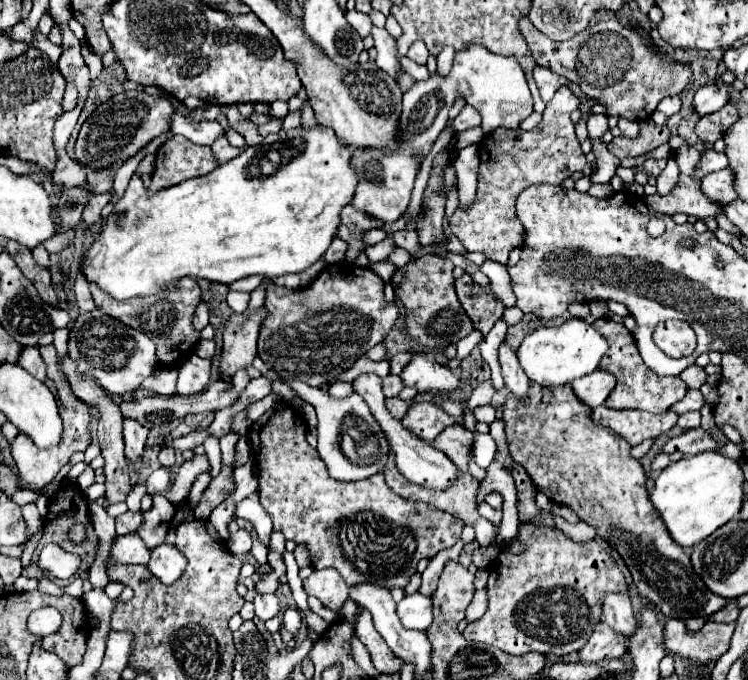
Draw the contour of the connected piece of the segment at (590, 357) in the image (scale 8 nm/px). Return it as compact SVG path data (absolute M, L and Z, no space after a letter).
M573 317L563 325L539 327L533 333L529 333L523 339L517 355L523 371L531 381L537 381L543 387L551 387L551 385L573 383L585 373L591 373L593 369L597 369L607 349L609 345L605 343L605 337L601 337L601 333L597 333L591 323Z

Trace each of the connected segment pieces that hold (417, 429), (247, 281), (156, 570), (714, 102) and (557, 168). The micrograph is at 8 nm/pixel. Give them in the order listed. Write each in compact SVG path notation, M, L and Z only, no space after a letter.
M413 403L413 407L407 411L407 415L401 419L401 423L411 429L417 437L425 439L427 443L433 443L433 439L449 425L455 425L455 417L445 413L439 405L435 403Z
M243 277L243 279L233 281L231 285L227 285L231 291L253 291L263 283L265 277Z
M161 543L155 549L151 549L151 561L147 563L147 567L161 583L169 585L183 575L187 559L175 545Z
M707 83L707 85L703 85L703 87L695 93L693 107L695 107L695 111L703 117L703 115L709 115L709 113L719 111L719 109L729 101L729 95L731 95L731 93L729 93L727 85Z
M561 87L555 97L547 103L545 111L543 111L543 119L541 123L533 129L533 131L523 131L523 129L495 129L493 133L485 135L483 141L479 143L479 175L477 175L477 197L473 201L473 205L463 211L457 209L451 215L451 229L453 233L459 237L459 241L469 249L469 251L481 251L487 255L487 259L497 261L501 265L507 265L509 253L521 245L523 241L523 225L515 215L515 201L519 197L519 193L529 187L529 185L537 185L537 183L555 183L561 185L565 177L569 177L575 171L583 171L587 159L585 153L581 151L581 143L575 135L575 127L571 123L571 111L579 107L579 99L571 93L571 89Z

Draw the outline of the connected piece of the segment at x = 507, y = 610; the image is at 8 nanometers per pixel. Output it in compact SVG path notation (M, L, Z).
M529 523L519 527L519 535L525 543L525 553L511 555L509 551L501 551L497 559L489 567L489 609L479 619L465 627L463 635L471 642L493 645L511 655L523 655L529 651L537 651L543 655L569 655L579 651L589 633L593 633L595 625L601 619L603 597L611 591L625 591L627 583L621 575L615 559L597 543L575 543L567 535L557 529L533 529Z

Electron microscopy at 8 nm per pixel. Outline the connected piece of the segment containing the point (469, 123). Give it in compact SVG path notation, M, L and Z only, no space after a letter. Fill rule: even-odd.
M465 105L465 109L453 119L453 125L457 131L453 131L453 135L465 131L465 129L471 129L471 127L477 127L481 125L481 115L471 107L471 105Z

